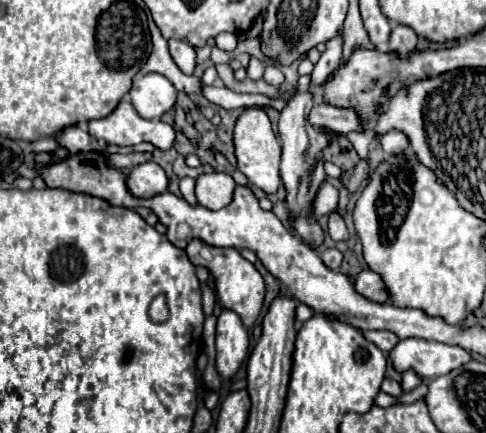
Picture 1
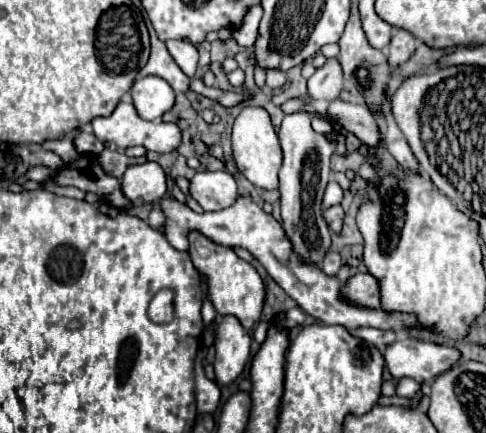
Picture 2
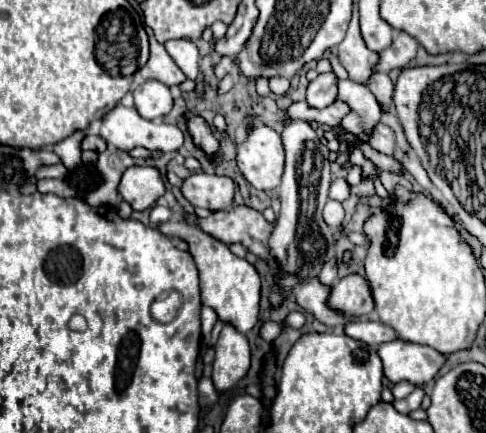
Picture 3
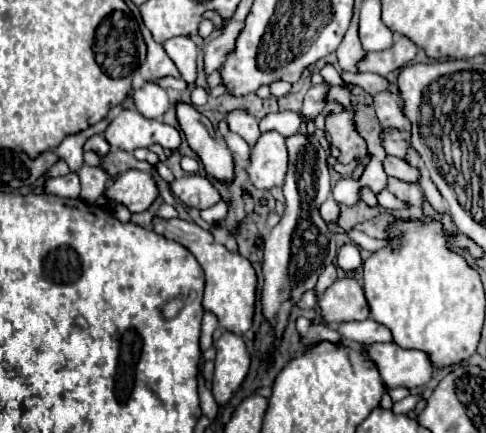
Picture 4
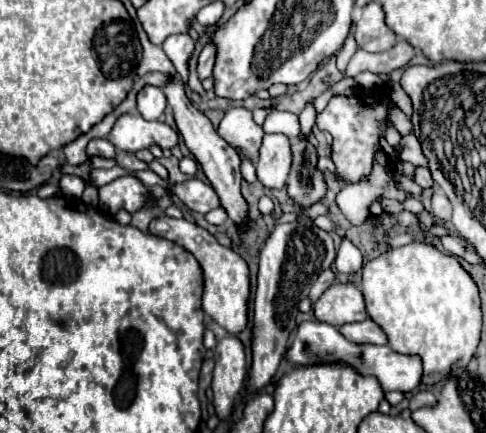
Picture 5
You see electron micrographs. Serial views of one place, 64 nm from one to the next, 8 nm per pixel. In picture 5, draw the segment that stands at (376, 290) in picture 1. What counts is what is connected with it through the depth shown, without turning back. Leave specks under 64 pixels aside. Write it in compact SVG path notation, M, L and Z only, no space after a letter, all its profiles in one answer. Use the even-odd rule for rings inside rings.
M332 284L314 304L314 314L320 322L342 326L346 322L362 322L368 318L362 292L354 284Z

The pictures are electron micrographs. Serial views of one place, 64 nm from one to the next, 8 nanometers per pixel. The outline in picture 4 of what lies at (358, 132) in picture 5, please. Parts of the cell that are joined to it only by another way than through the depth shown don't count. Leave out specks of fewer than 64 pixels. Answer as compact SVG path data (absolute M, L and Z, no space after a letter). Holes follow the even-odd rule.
M350 110L326 116L326 132L332 136L334 146L340 150L340 162L352 162L354 158L362 160L366 156L366 144L354 130L354 118Z

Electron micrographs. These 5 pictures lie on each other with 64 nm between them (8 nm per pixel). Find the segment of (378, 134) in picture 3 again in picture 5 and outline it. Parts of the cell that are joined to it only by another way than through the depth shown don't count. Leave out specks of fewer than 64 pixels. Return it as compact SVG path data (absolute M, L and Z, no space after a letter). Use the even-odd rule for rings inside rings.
M414 134L402 136L402 140L394 148L398 150L398 158L402 162L412 162L414 166L428 166L426 158L422 154L422 148L420 148L420 142Z

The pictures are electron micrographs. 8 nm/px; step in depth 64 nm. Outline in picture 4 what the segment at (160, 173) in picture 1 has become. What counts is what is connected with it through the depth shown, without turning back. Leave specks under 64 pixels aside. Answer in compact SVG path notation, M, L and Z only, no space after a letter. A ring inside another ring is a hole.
M126 170L106 188L110 204L124 204L130 212L144 212L158 198L160 190L150 172Z

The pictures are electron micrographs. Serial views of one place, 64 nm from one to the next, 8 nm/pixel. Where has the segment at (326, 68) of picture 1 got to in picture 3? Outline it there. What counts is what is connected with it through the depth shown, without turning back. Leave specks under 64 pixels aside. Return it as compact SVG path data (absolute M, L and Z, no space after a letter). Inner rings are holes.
M330 70L318 74L318 78L310 82L306 102L314 108L326 108L336 100L336 96L338 96L338 76L334 70Z

